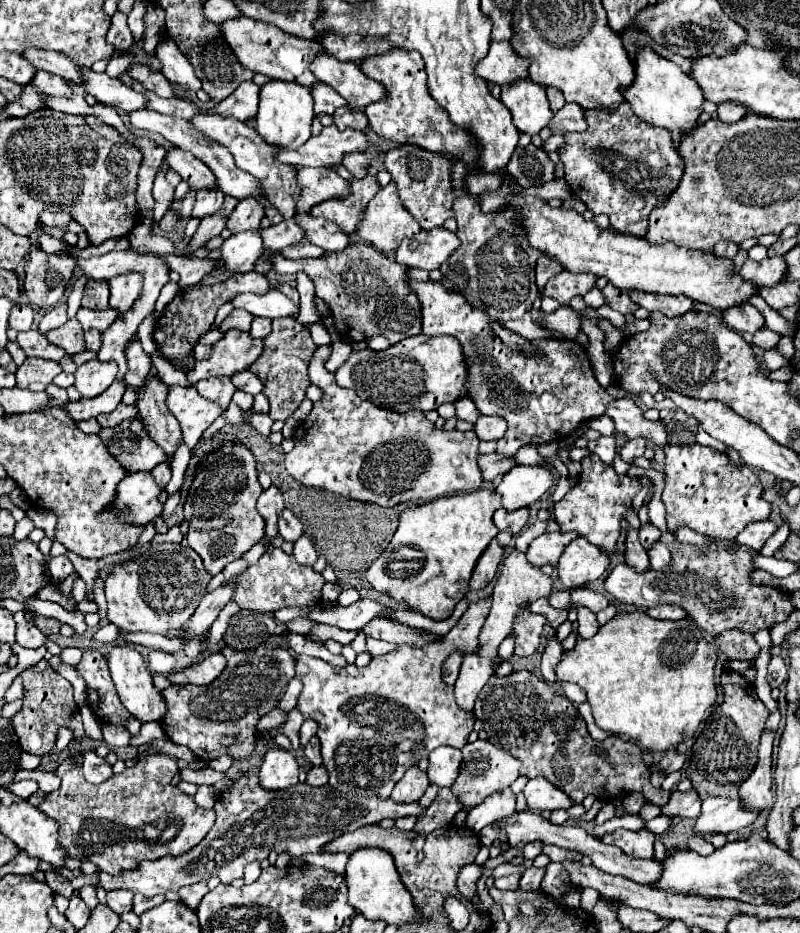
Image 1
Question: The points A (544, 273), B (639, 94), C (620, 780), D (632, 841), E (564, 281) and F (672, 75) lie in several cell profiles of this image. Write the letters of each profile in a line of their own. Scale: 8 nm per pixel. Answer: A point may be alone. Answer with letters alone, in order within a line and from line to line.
A
B F
C
D
E

